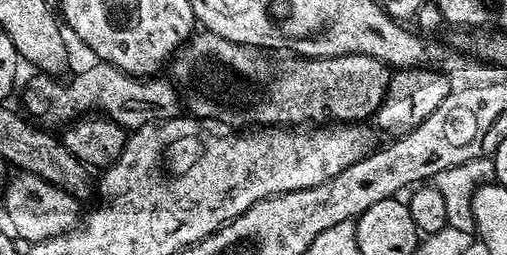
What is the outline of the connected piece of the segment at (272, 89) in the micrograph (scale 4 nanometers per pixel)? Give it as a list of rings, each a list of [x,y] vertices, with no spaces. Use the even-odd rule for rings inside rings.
[[[205,29],[191,35],[174,52],[168,71],[174,74],[172,79],[184,96],[185,110],[187,107],[193,118],[247,119],[250,125],[263,128],[366,121],[384,101],[392,74],[391,68],[376,57],[275,57],[261,47],[224,41],[224,37]]]

